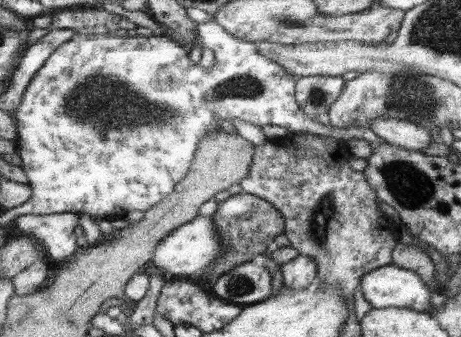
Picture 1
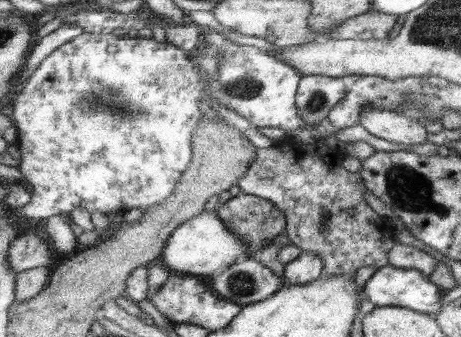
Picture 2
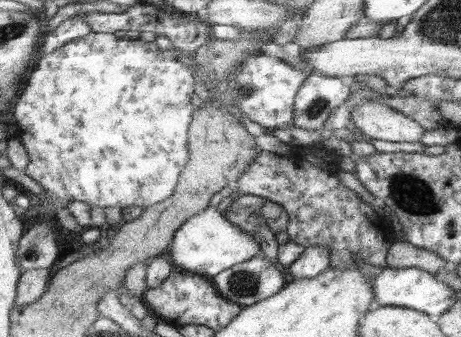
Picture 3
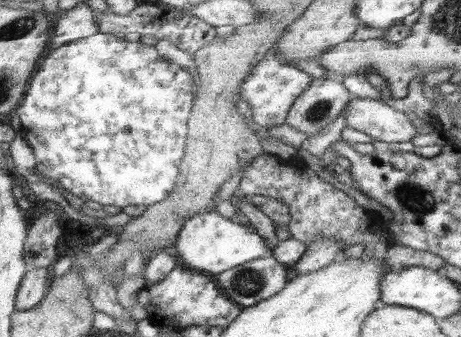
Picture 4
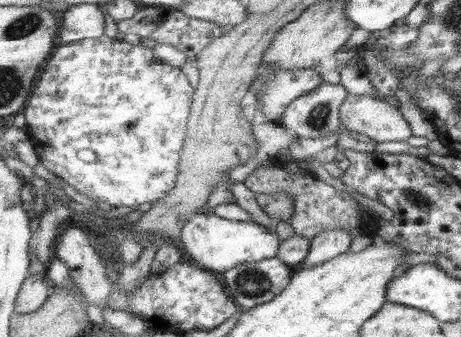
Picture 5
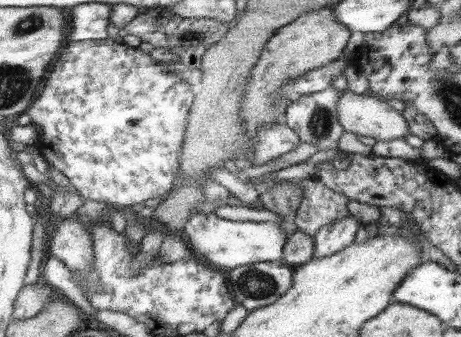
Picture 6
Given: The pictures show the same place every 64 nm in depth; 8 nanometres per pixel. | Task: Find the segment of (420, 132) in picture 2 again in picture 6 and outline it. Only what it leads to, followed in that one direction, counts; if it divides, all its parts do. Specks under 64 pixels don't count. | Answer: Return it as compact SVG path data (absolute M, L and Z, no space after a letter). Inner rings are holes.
M345 92L345 96L341 98L339 104L339 118L341 118L341 126L345 128L345 132L351 134L359 134L359 136L371 136L379 142L383 140L397 140L397 138L407 138L411 136L409 132L409 122L403 118L403 112L399 108L399 104L391 102L391 100L383 100L375 94L355 94L355 92Z

